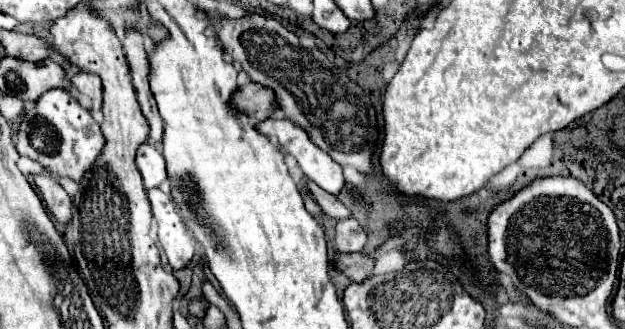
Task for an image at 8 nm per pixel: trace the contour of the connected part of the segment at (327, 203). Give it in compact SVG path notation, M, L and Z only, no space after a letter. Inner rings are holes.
M308 181L306 183L306 189L308 189L308 193L320 203L320 207L324 209L324 213L328 215L328 217L332 217L332 219L346 219L346 217L350 217L350 211L334 197L334 195L328 195L324 189L320 189L316 183L312 183L312 181Z

